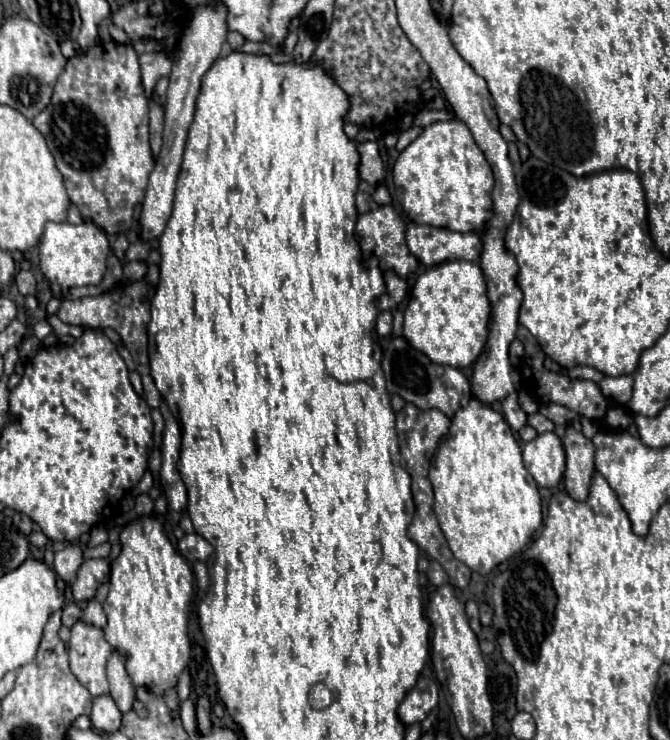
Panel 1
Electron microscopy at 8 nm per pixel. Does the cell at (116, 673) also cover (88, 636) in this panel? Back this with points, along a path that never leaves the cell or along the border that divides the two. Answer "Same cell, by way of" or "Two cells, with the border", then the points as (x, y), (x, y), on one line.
Two cells, with the border (109, 694), (109, 681), (106, 675), (106, 667), (109, 658), (112, 656), (113, 650)

